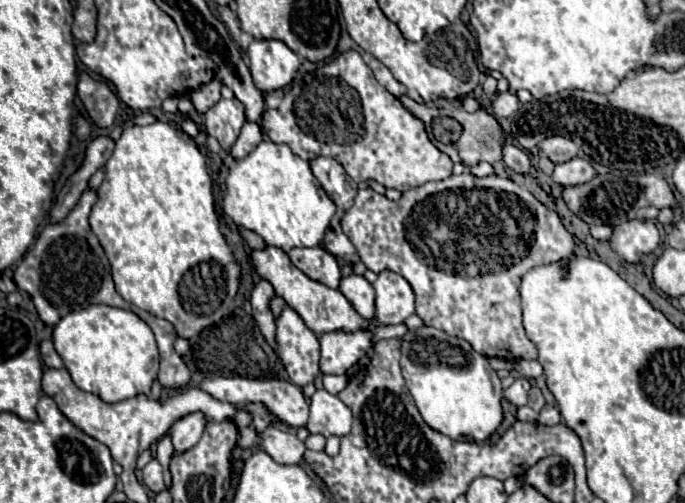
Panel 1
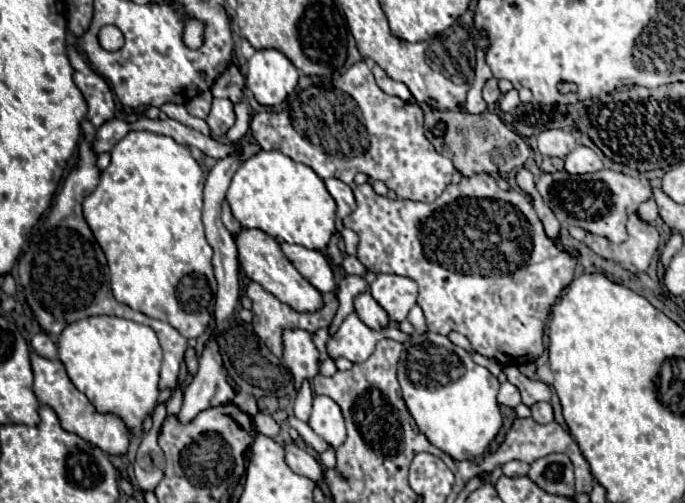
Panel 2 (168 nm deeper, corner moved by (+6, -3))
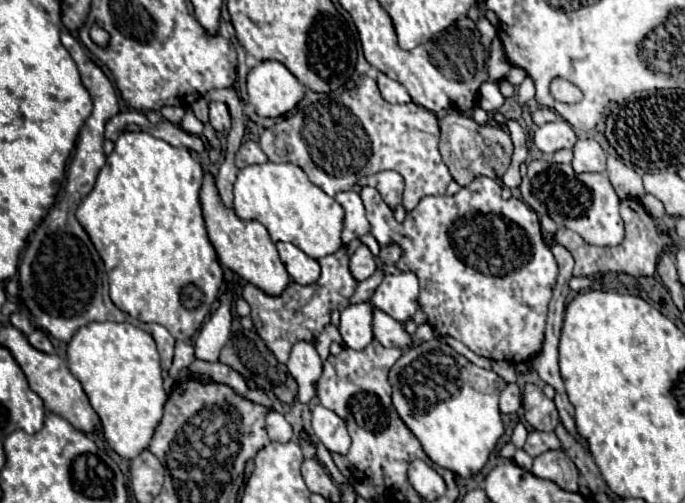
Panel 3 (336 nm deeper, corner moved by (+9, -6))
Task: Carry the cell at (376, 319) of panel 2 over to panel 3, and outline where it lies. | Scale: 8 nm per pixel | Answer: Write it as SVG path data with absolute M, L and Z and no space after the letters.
M375 308L373 312L373 336L387 348L413 348L413 338L405 332L405 326L379 308Z

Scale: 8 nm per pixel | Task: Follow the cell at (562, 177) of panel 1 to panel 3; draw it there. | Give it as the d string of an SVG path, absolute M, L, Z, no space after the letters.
M579 140L573 148L573 170L577 172L603 172L605 170L605 150L595 140Z

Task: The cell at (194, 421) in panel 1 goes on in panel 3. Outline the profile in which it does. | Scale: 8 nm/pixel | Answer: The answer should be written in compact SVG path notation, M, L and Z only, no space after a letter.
M229 292L223 294L219 298L219 302L221 302L221 306L203 324L203 328L199 330L199 334L197 334L195 342L193 342L193 346L195 346L195 358L217 362L219 360L219 350L229 340L233 320L231 313L231 294Z

